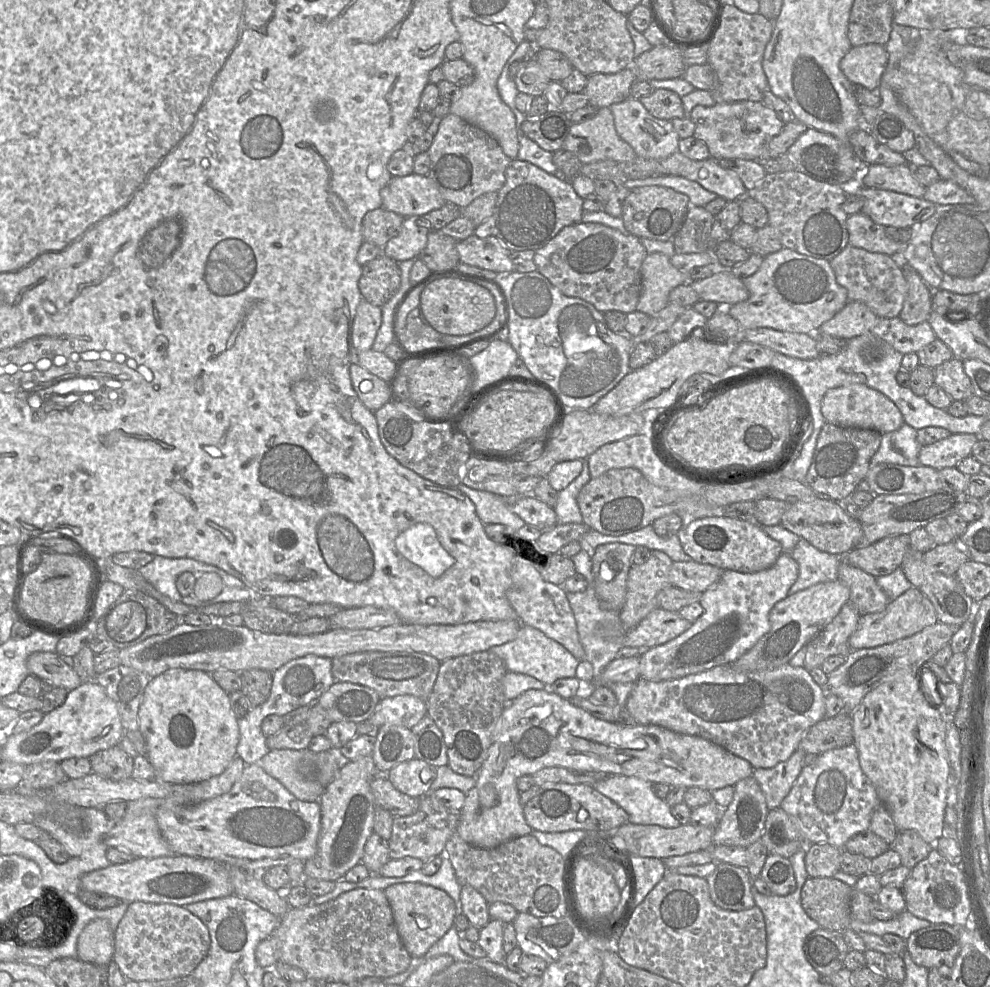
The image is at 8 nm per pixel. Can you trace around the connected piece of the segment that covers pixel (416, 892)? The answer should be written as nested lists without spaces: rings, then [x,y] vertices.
[[[421,883],[394,884],[383,890],[400,939],[412,957],[424,957],[433,944],[454,925],[456,905],[442,889]]]

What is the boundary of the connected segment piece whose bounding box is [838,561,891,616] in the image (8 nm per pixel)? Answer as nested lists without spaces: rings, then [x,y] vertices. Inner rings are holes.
[[[841,561],[838,580],[850,590],[849,602],[863,616],[883,611],[891,601],[877,585],[876,577]]]

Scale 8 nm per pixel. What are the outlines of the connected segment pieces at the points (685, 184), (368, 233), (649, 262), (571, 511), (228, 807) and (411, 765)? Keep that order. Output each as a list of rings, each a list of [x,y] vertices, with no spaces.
[[[652,176],[625,181],[625,186],[628,189],[651,185],[672,188],[677,192],[687,195],[692,206],[704,207],[707,203],[718,197],[717,194],[706,190],[697,182],[679,176]]]
[[[383,207],[367,212],[362,220],[364,241],[383,248],[391,238],[398,235],[403,221],[403,216]]]
[[[649,253],[641,267],[641,294],[637,311],[653,316],[669,303],[669,294],[677,286],[688,283],[688,276],[675,268],[662,253]]]
[[[587,458],[578,460],[582,460],[583,464],[580,475],[566,488],[558,491],[558,499],[554,507],[558,523],[583,523],[577,497],[580,490],[590,481],[591,476]]]
[[[254,763],[246,764],[241,777],[228,793],[197,805],[160,807],[156,820],[175,854],[213,859],[228,867],[261,874],[273,866],[288,866],[293,860],[305,863],[316,854],[321,829],[321,806],[319,802],[299,800],[281,782]]]
[[[415,757],[397,764],[385,775],[400,792],[421,798],[430,794],[431,784],[437,776],[437,767]]]

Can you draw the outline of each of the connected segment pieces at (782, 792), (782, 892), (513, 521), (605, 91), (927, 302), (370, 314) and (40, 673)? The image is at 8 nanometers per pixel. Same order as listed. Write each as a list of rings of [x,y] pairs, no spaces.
[[[797,750],[789,759],[773,768],[754,769],[753,776],[761,787],[768,808],[776,809],[791,791],[802,769],[818,755]]]
[[[769,854],[760,878],[766,882],[773,895],[786,896],[796,890],[796,877],[788,858]]]
[[[464,484],[458,485],[457,489],[474,503],[476,513],[484,525],[503,524],[516,533],[526,524],[522,518],[508,508],[509,498],[476,490]]]
[[[632,67],[625,68],[614,74],[593,74],[587,76],[584,93],[588,104],[597,108],[620,103],[631,97],[631,86],[637,81]]]
[[[902,264],[902,269],[906,276],[907,293],[899,318],[908,325],[917,325],[929,318],[934,290],[908,264]]]
[[[362,299],[352,326],[352,344],[356,352],[372,349],[381,323],[381,307]]]
[[[34,652],[27,658],[27,668],[30,675],[35,675],[41,680],[48,680],[56,687],[71,691],[79,687],[83,681],[66,664],[56,652]]]

